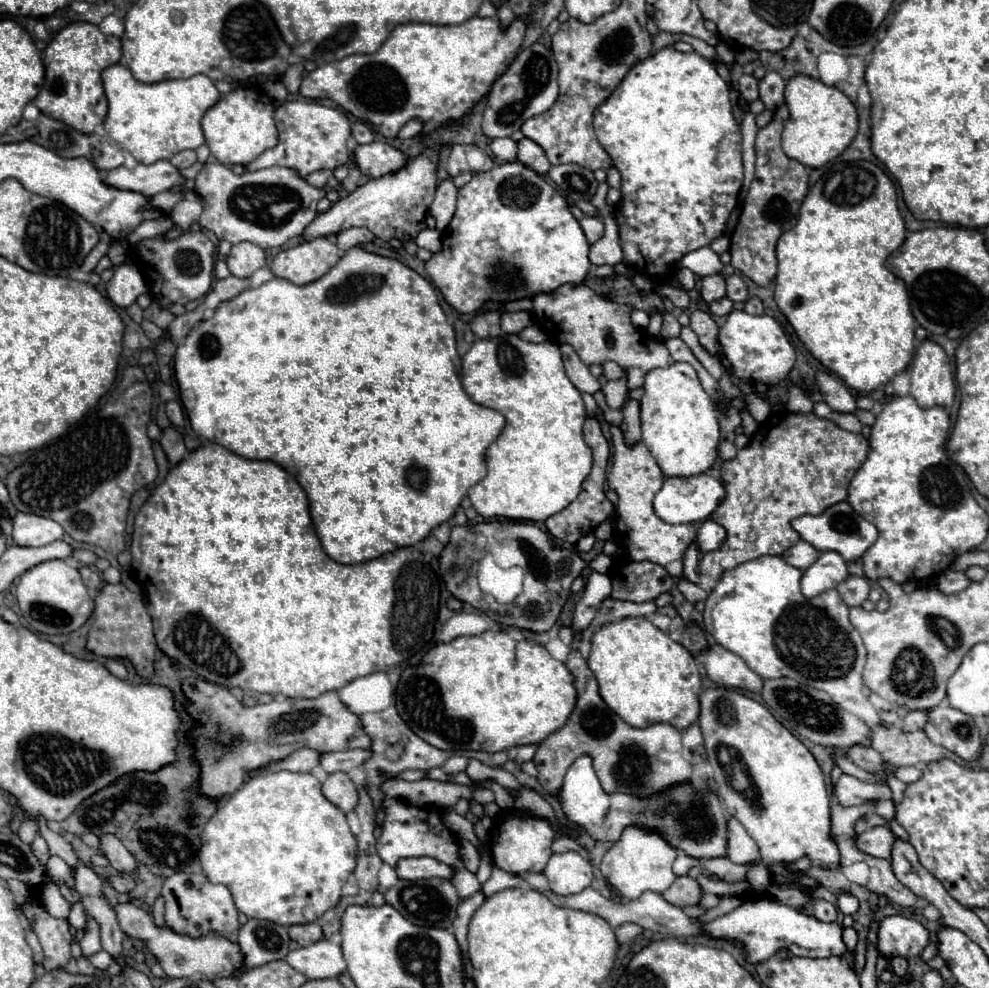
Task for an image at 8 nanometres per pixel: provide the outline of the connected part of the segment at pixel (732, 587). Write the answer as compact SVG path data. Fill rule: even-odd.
M772 555L724 571L706 599L704 629L718 645L740 655L762 679L796 679L826 691L836 705L860 717L868 727L882 725L878 711L862 693L866 647L848 621L848 605L836 589L806 599L800 593L800 579L800 569Z

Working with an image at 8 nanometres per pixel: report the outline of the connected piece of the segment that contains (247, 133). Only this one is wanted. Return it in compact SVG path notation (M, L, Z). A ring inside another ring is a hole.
M236 87L228 95L222 95L220 101L202 117L202 129L206 145L222 165L248 165L262 151L278 143L278 131L274 125L274 103L262 89L252 87Z

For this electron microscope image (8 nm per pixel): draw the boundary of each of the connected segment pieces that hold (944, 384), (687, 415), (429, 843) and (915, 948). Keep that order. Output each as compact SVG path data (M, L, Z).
M930 339L920 343L912 361L910 377L910 395L920 407L952 407L956 395L952 365L938 343Z
M672 363L664 369L652 369L644 379L644 395L640 399L640 419L642 419L642 443L648 447L652 457L658 461L666 477L690 477L704 473L716 461L720 429L718 411L710 395L702 389L698 375L688 363Z
M390 797L384 799L384 809L386 809L384 827L382 827L382 835L376 841L376 851L384 863L388 863L390 867L396 867L396 863L400 859L428 855L428 857L434 857L434 859L458 869L458 873L452 879L452 885L456 887L460 899L466 899L466 897L478 893L478 879L468 869L464 869L464 865L460 863L458 845L456 845L452 833L442 823L438 811L432 811L432 809L426 811L426 809L420 809L414 805L398 803L398 799L390 799Z
M894 915L882 919L878 931L878 951L892 959L894 955L916 957L930 943L930 931L916 919Z

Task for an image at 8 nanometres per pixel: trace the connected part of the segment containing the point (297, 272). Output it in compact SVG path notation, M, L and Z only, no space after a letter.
M316 237L280 251L272 261L272 273L294 285L306 285L328 273L338 259L338 247L326 237Z

